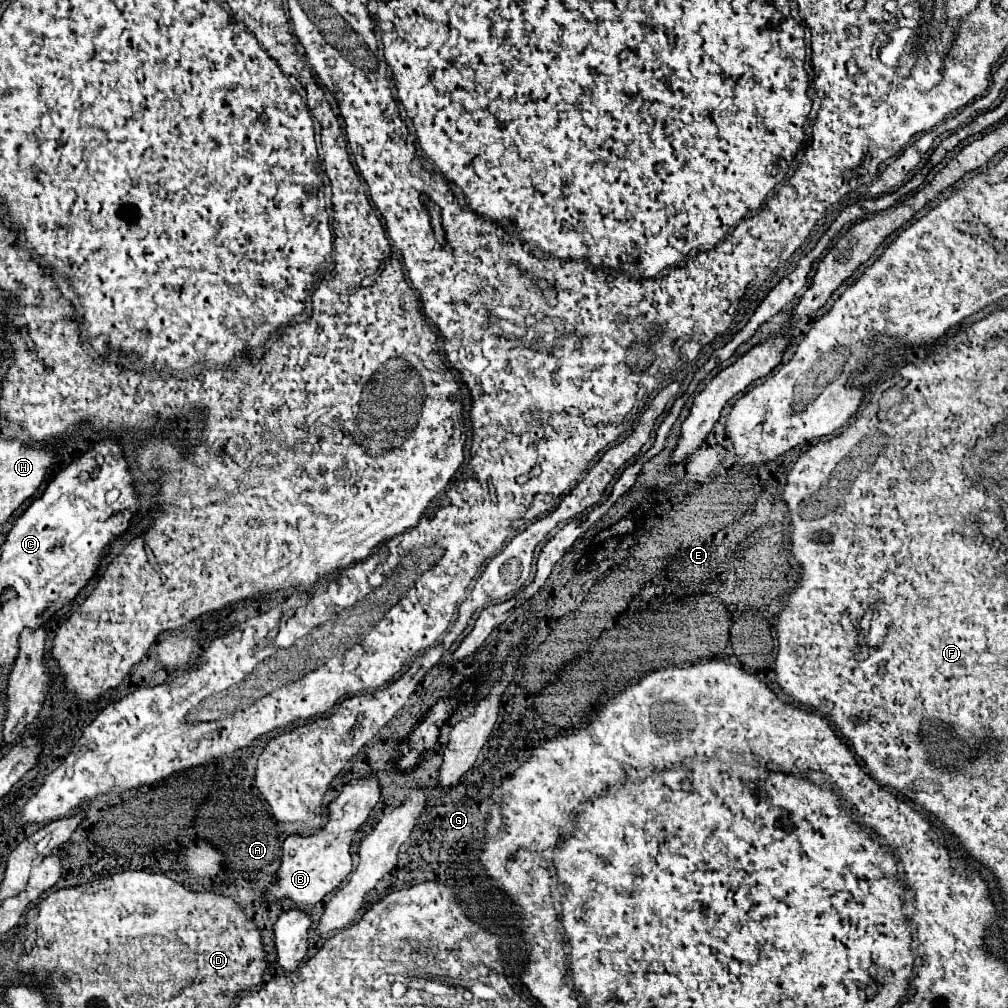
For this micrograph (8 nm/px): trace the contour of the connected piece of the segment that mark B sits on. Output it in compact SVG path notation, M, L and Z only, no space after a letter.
M373 776L347 782L341 794L329 806L325 828L321 828L313 836L289 836L291 852L285 852L285 844L283 844L279 880L267 890L265 894L267 900L275 902L279 898L289 898L297 906L315 906L329 892L333 892L351 872L349 846L351 846L353 834L365 824L371 810L379 802L379 796L381 796L379 782Z

